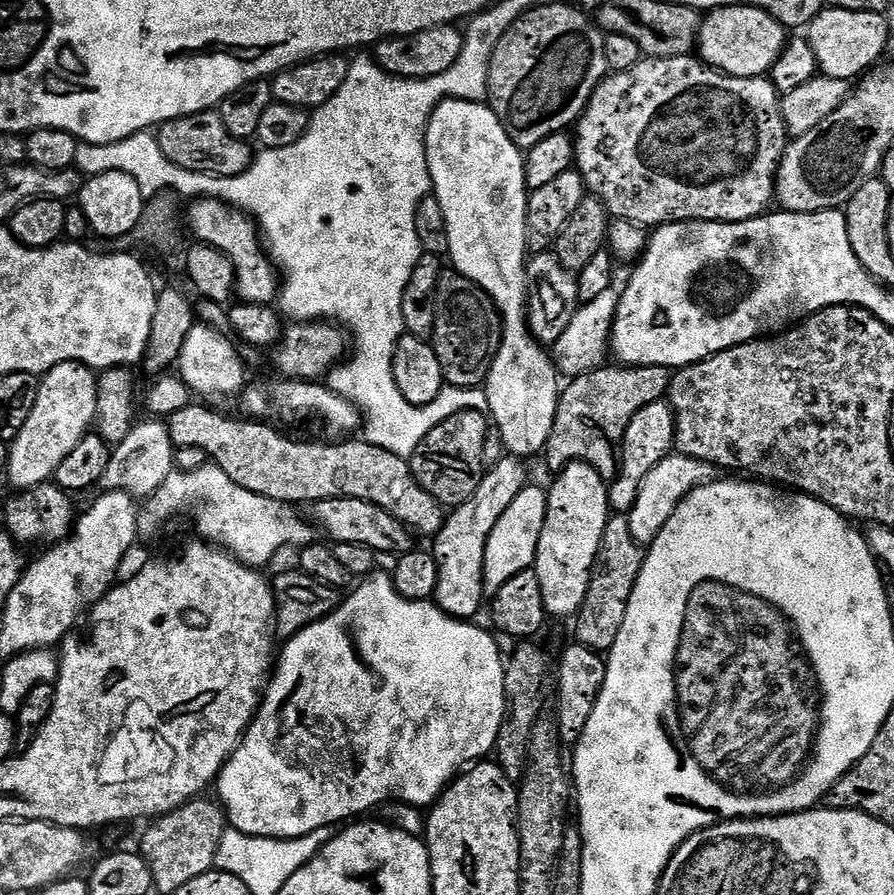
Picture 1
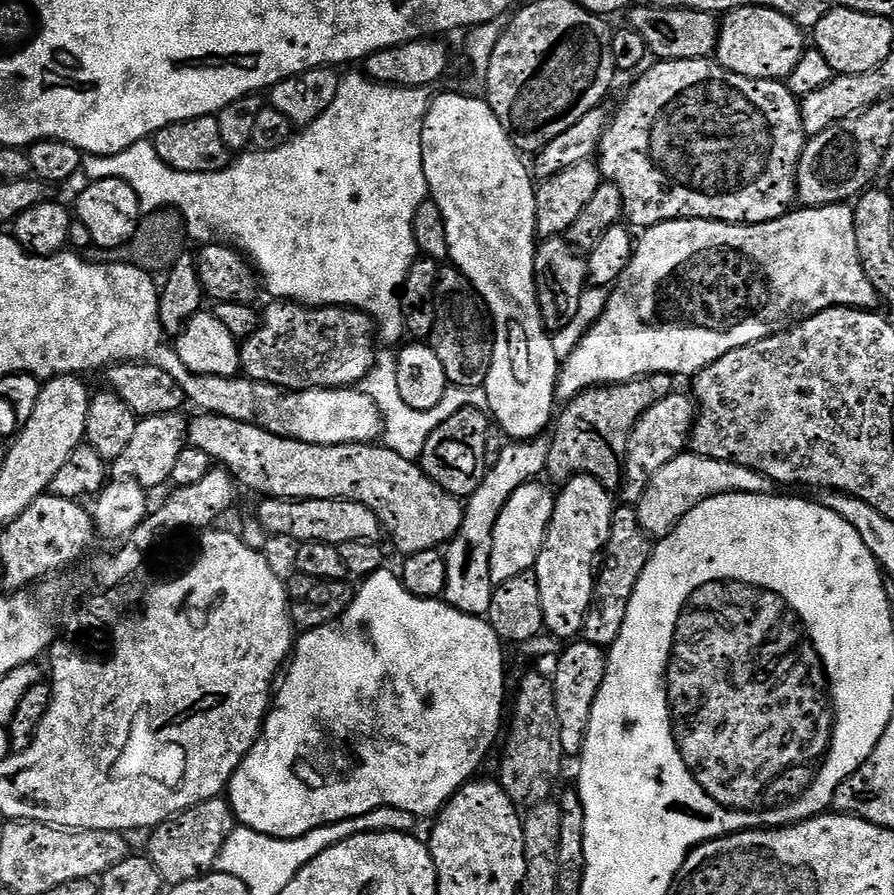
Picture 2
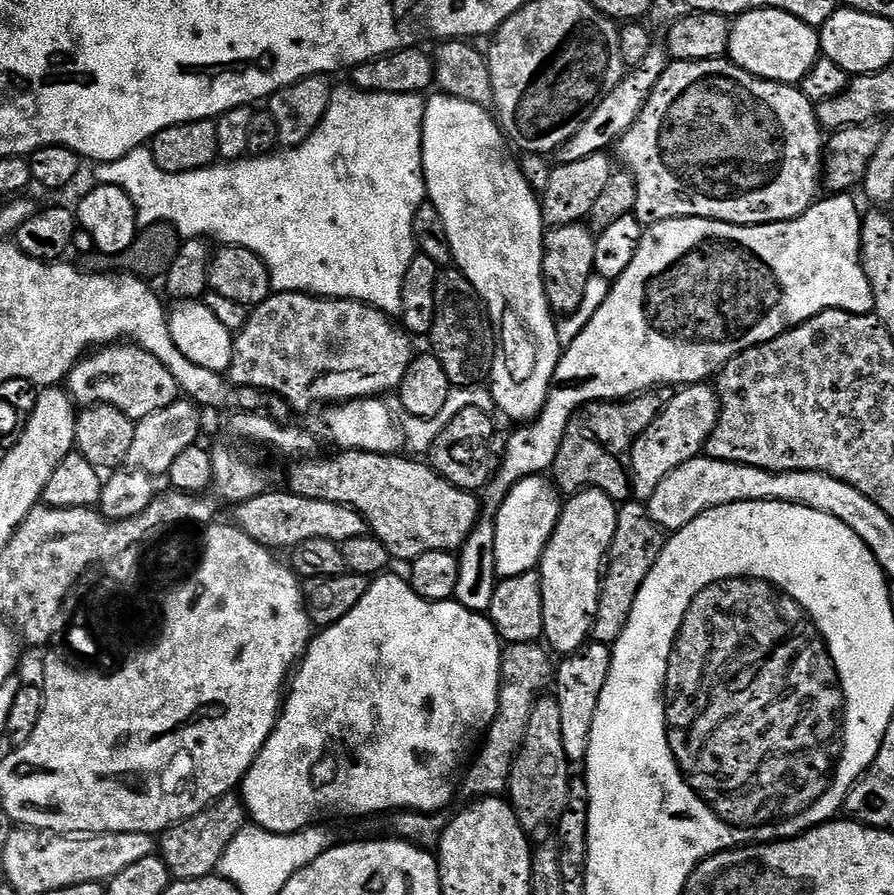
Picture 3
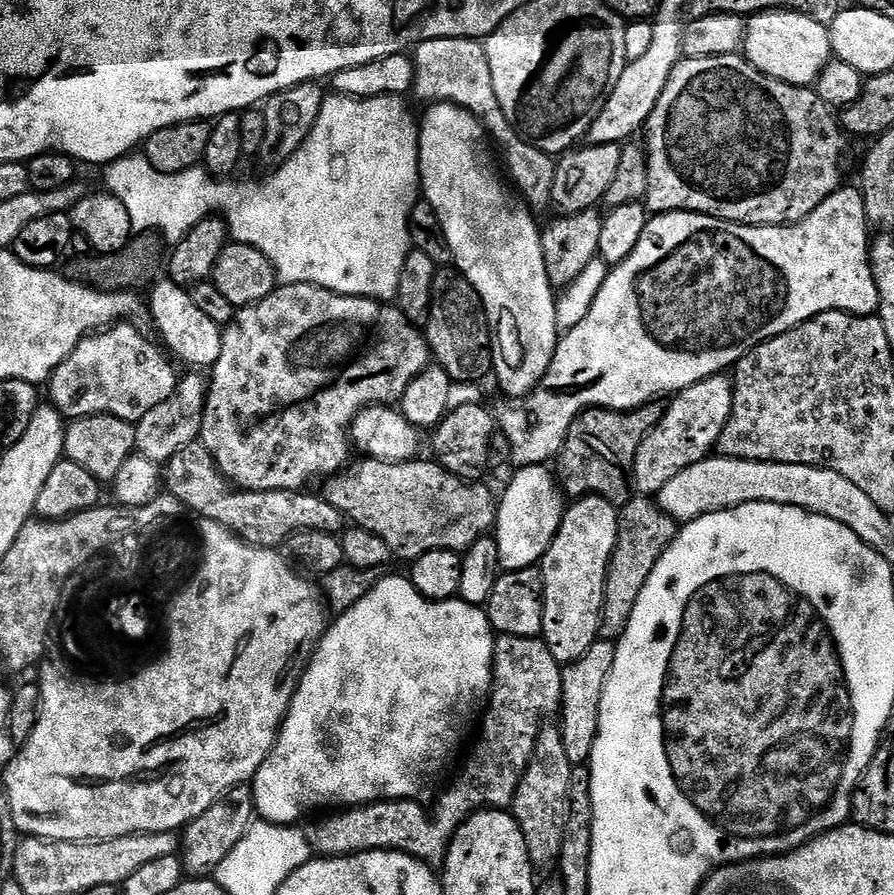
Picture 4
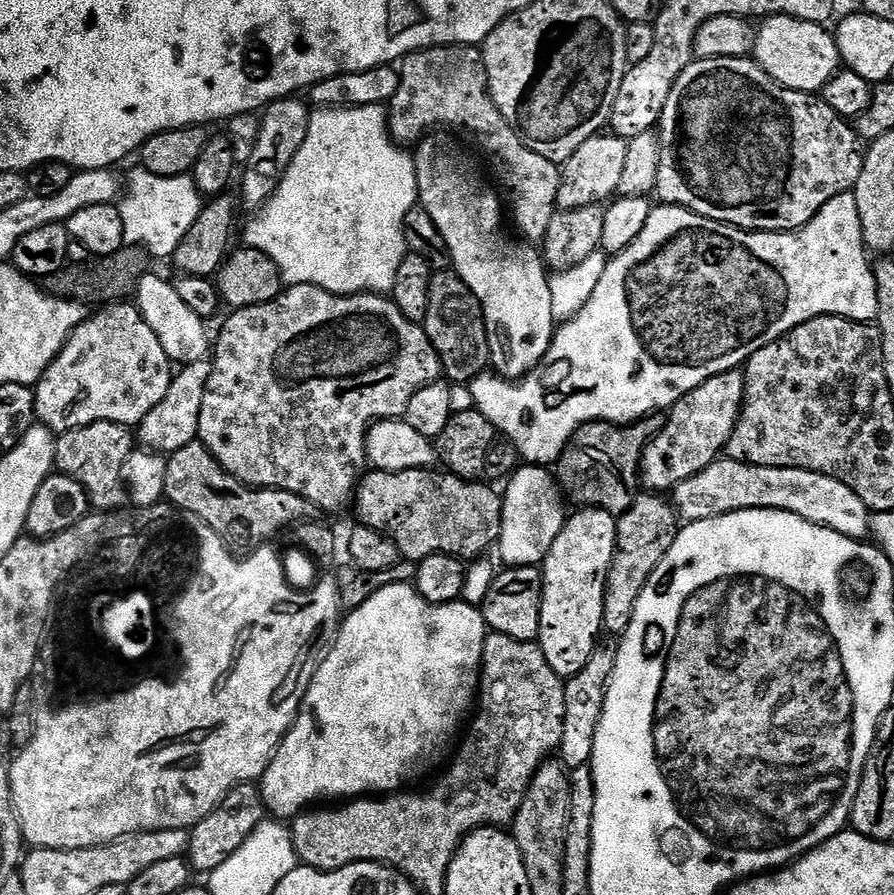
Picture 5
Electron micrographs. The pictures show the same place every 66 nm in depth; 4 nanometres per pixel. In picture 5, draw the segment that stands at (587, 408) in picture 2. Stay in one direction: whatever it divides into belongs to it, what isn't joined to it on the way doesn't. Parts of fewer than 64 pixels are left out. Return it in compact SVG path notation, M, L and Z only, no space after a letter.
M653 414L630 424L608 424L604 420L583 424L564 447L554 468L563 495L580 508L601 508L617 518L623 516L632 508L641 487L640 463L646 446L667 421L667 415Z

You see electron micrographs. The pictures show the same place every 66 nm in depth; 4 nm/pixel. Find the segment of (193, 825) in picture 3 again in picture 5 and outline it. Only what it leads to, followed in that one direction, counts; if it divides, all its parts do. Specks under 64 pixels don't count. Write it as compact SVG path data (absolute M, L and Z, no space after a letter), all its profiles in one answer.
M252 782L236 785L213 812L206 814L206 818L202 818L191 829L186 859L193 873L211 874L218 866L222 866L222 862L226 862L226 858L230 858L230 854L234 854L234 850L238 850L238 846L242 846L242 842L246 842L252 831L265 820L266 809L259 787Z

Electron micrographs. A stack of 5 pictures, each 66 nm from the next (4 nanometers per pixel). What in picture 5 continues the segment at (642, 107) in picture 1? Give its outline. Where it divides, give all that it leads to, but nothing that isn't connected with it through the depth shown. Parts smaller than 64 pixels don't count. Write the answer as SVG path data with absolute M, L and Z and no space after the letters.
M693 59L692 65L678 78L676 92L680 94L684 92L684 97L680 100L680 141L676 144L676 161L665 158L660 163L654 196L661 205L688 208L700 216L723 224L732 224L736 228L744 228L747 232L794 232L797 228L805 228L820 213L822 206L826 206L826 202L838 198L838 194L855 189L858 178L862 174L865 157L862 148L860 152L862 141L857 136L855 127L845 117L839 116L819 95L783 88L773 76L764 72L755 59Z

